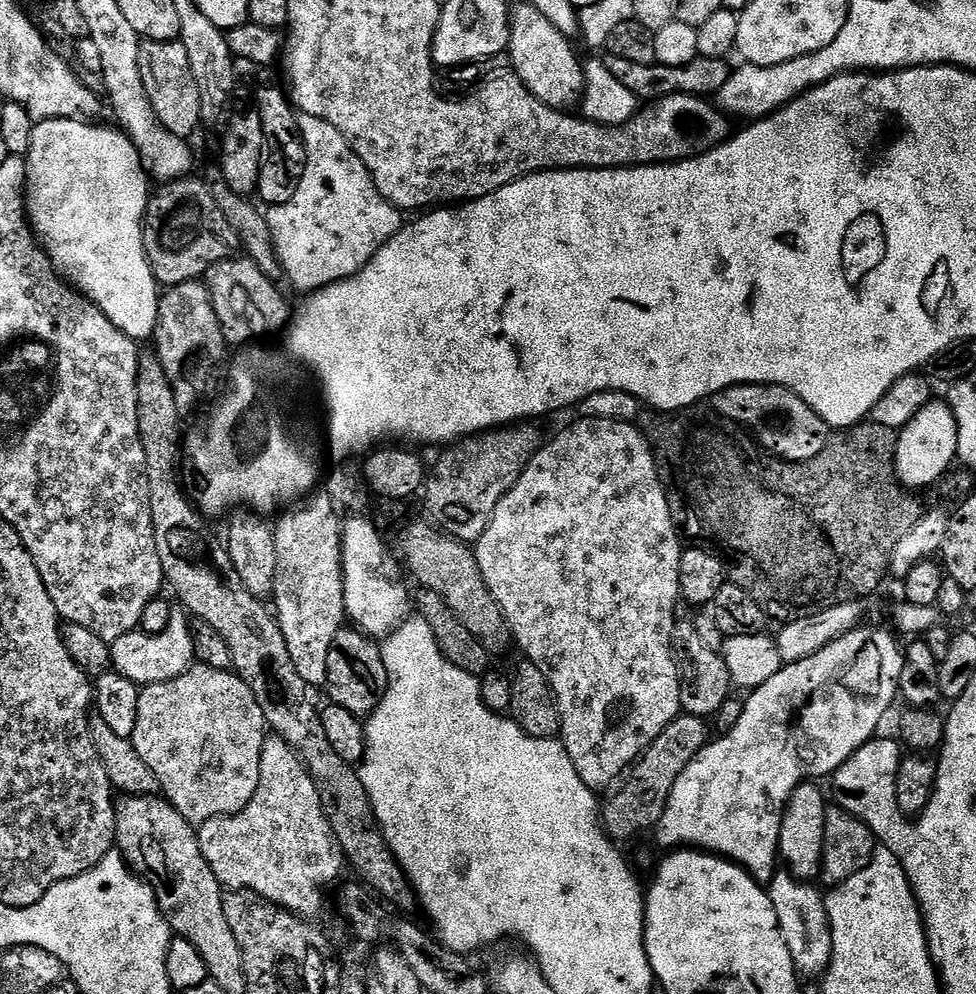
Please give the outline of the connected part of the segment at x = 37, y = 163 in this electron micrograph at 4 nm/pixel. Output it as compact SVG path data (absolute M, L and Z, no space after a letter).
M84 118L75 120L41 120L32 129L32 145L28 148L26 163L28 166L28 178L26 181L26 215L28 223L32 229L32 235L42 245L44 253L52 263L52 268L56 275L61 277L65 284L71 286L80 295L85 296L91 304L96 304L102 314L114 324L122 334L126 334L130 339L143 342L151 337L156 330L158 322L158 310L160 309L161 289L156 283L152 267L148 265L148 259L144 253L144 211L148 209L148 198L150 195L150 177L145 172L140 155L132 139L125 136L119 127L99 128L96 122L89 122Z

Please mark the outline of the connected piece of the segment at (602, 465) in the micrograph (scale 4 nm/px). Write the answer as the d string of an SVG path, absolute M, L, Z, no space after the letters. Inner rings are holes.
M582 420L564 428L552 441L545 443L540 451L532 456L527 470L518 478L518 482L505 494L502 502L494 510L486 530L475 541L474 551L478 567L482 570L482 578L489 587L490 594L501 608L501 614L508 624L511 639L515 647L524 651L523 659L527 663L538 666L542 674L548 676L548 685L552 687L552 695L556 698L556 706L560 710L560 735L564 749L570 754L570 762L574 762L574 770L578 770L578 778L586 782L593 790L601 790L608 783L621 777L652 742L682 712L680 706L680 666L672 651L672 632L678 621L676 603L681 603L680 595L680 553L682 537L672 521L670 506L666 502L664 484L660 480L660 472L656 469L656 459L643 431L635 423L614 423L612 420ZM626 704L632 706L630 718L624 718Z

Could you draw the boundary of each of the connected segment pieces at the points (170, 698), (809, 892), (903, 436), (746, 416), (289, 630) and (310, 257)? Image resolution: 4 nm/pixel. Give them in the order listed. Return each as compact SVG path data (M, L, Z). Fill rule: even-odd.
M197 663L172 680L141 687L138 698L138 726L134 726L131 741L138 758L154 770L163 799L182 814L188 823L199 826L210 818L233 816L243 810L258 790L262 746L266 725L262 706L250 694L250 686L232 670L214 670Z
M787 870L777 871L766 891L774 906L774 914L778 914L778 926L782 930L782 938L786 938L786 947L790 949L790 958L794 962L797 973L801 977L823 977L830 966L832 957L832 931L826 914L824 896L811 883L797 880Z
M934 398L910 420L906 427L899 429L896 437L896 476L909 490L928 488L936 484L948 472L948 467L957 463L958 422L952 412L952 404L943 404Z
M735 384L710 397L713 412L740 425L765 452L782 460L813 460L830 443L830 429L798 394L777 384Z
M312 494L303 501L301 508L288 512L274 524L276 549L278 550L278 574L274 582L271 599L274 604L276 623L282 630L282 638L286 638L286 650L290 650L290 658L294 658L294 670L310 686L327 685L328 659L332 643L341 628L345 627L344 615L344 560L340 557L342 547L342 520L335 515L327 494Z
M300 114L296 117L296 127L300 129L300 139L304 141L304 173L298 182L298 190L294 190L294 198L285 204L271 205L266 215L287 283L292 283L303 294L311 294L357 276L372 261L376 251L400 231L402 212L382 198L366 166L354 154L346 138L330 126L330 122Z

